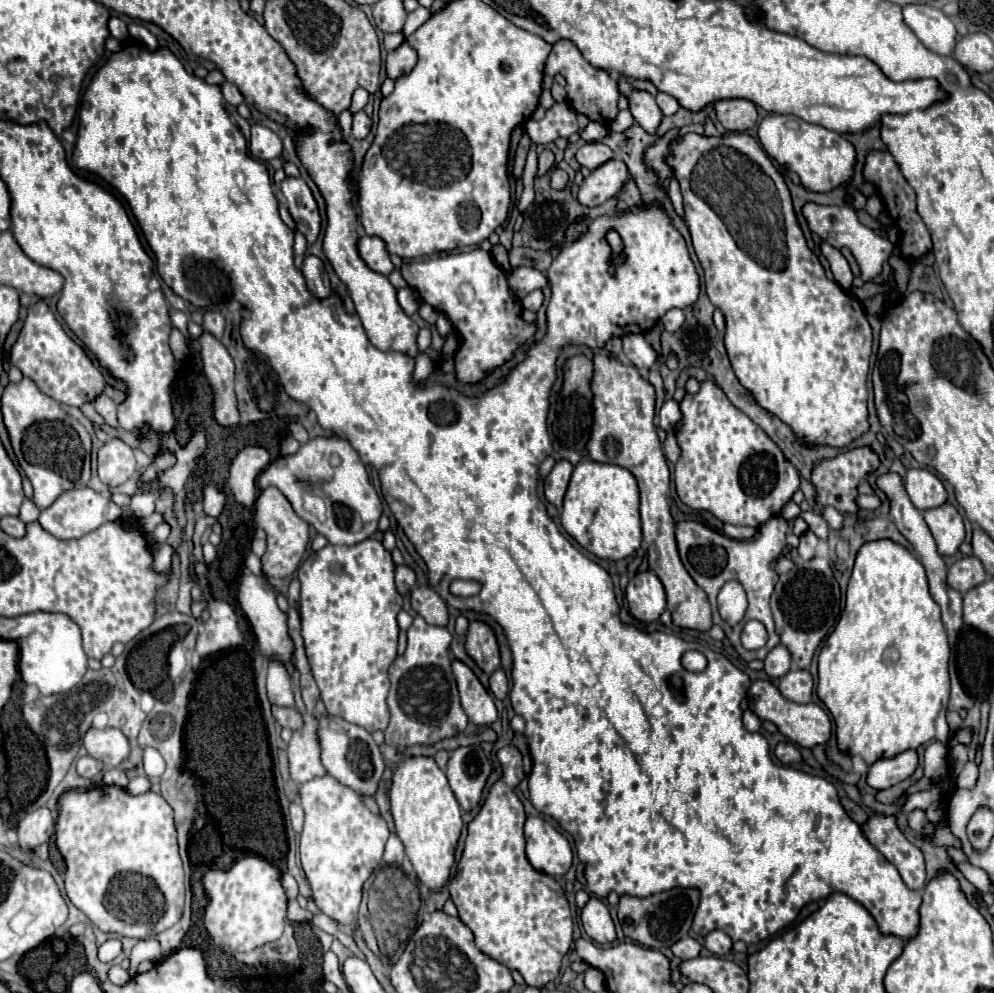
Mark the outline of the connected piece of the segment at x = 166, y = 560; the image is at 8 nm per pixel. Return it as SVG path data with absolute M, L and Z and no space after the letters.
M162 545L162 549L158 553L154 553L154 561L152 561L152 571L156 573L164 573L170 567L170 557L172 557L172 547L170 545Z

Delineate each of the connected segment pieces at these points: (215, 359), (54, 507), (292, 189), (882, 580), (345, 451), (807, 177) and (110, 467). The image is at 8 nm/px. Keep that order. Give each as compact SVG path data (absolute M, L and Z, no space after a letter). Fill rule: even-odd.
M208 331L200 335L200 355L204 363L204 375L214 391L214 419L224 425L236 425L240 421L238 401L234 393L234 361L224 345Z
M84 487L84 489L72 489L68 493L62 493L48 509L44 509L40 513L40 519L38 523L48 531L52 533L54 537L58 539L78 539L94 529L98 529L100 525L104 523L110 523L110 521L120 521L122 517L122 511L118 505L114 505L110 501L108 495L102 495L102 493L96 493L94 489L90 487Z
M286 177L280 189L286 197L288 211L294 217L298 231L306 237L308 243L314 243L320 235L320 213L310 187L300 177Z
M892 539L866 541L856 553L842 617L818 655L816 693L834 717L838 749L848 755L860 755L872 765L880 757L894 757L932 739L948 743L948 737L952 737L944 717L950 697L948 657L948 637L940 619L940 607L928 591L924 565Z
M316 437L308 443L300 445L300 449L290 457L278 457L264 469L260 475L260 487L276 487L282 491L282 495L292 503L294 511L312 525L318 533L328 537L330 543L338 545L356 545L364 539L368 539L378 529L378 519L382 515L382 503L374 491L374 487L368 481L368 473L364 469L364 463L360 461L358 453L352 449L352 445L338 437ZM332 455L342 457L342 463L338 467L330 465ZM304 493L314 493L317 496L315 513L304 511Z
M766 115L762 123L758 125L758 139L764 151L776 159L780 165L784 165L788 171L794 171L800 175L802 185L808 191L814 193L828 193L842 183L850 181L852 167L856 161L854 147L848 139L844 139L840 133L824 129L822 125L806 123L802 119L790 117L790 115ZM794 119L798 123L798 129L786 127L786 121Z
M120 437L108 439L98 449L98 477L110 485L118 487L126 479L130 479L136 471L136 459L134 449L124 443Z

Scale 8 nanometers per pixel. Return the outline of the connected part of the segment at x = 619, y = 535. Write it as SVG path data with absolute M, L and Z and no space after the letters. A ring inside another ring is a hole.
M584 459L574 467L562 509L562 527L586 551L600 559L624 559L642 543L638 485L634 475L618 465Z

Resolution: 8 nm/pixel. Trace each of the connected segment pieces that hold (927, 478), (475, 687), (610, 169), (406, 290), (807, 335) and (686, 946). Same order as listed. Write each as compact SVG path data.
M908 469L904 483L906 483L910 501L920 511L940 507L942 503L946 503L948 493L946 493L944 483L940 481L938 475L934 475L928 469Z
M452 663L454 677L458 681L458 691L462 699L462 709L468 715L468 719L476 725L490 725L496 721L496 705L492 695L482 687L482 683L476 679L476 675L462 663Z
M612 159L600 165L588 177L584 177L580 191L578 191L580 205L596 207L604 203L606 199L614 197L622 189L626 179L628 179L628 167L624 161Z
M402 287L402 289L398 289L398 303L406 315L412 315L420 307L420 297L412 287Z
M688 133L686 137L682 137L672 147L672 153L670 153L668 161L670 161L672 169L674 169L674 175L676 175L678 183L680 183L680 189L682 189L684 217L686 217L686 223L688 223L688 229L690 229L690 235L692 235L696 257L698 257L698 261L700 261L700 265L704 269L706 293L708 293L710 301L726 317L724 347L726 347L728 359L732 363L732 369L734 369L740 385L754 395L754 401L762 409L766 409L768 413L772 413L780 421L784 421L796 433L796 437L802 441L802 445L806 445L806 447L820 447L820 445L846 447L854 439L862 437L870 429L868 409L866 409L866 403L868 403L866 377L868 377L868 359L870 359L870 351L872 351L872 329L870 329L870 325L868 325L868 321L864 317L862 303L852 299L836 281L826 279L818 257L808 249L806 239L804 239L804 235L800 231L800 225L798 225L794 209L792 209L790 193L788 193L786 185L782 183L782 175L774 169L768 155L762 151L758 141L752 139L748 133L728 133L718 137L718 139Z
M686 937L686 939L680 939L678 943L674 943L670 949L680 959L694 959L700 953L700 943L692 937Z

